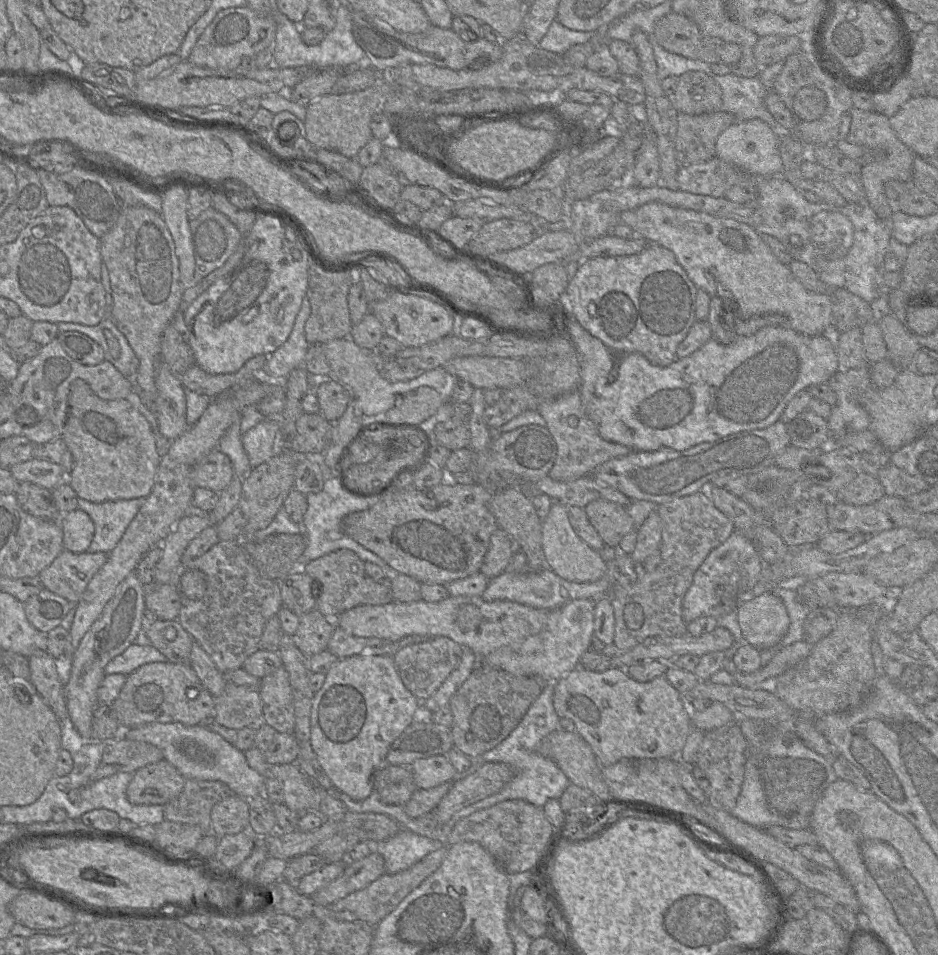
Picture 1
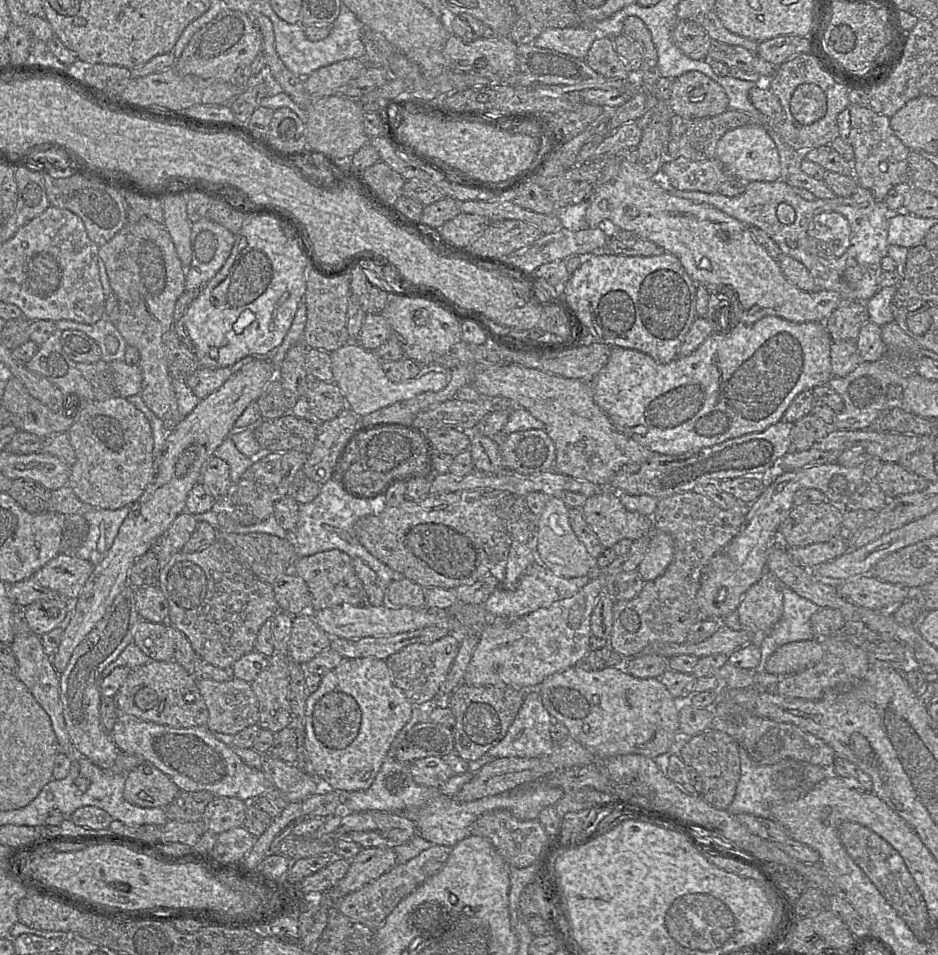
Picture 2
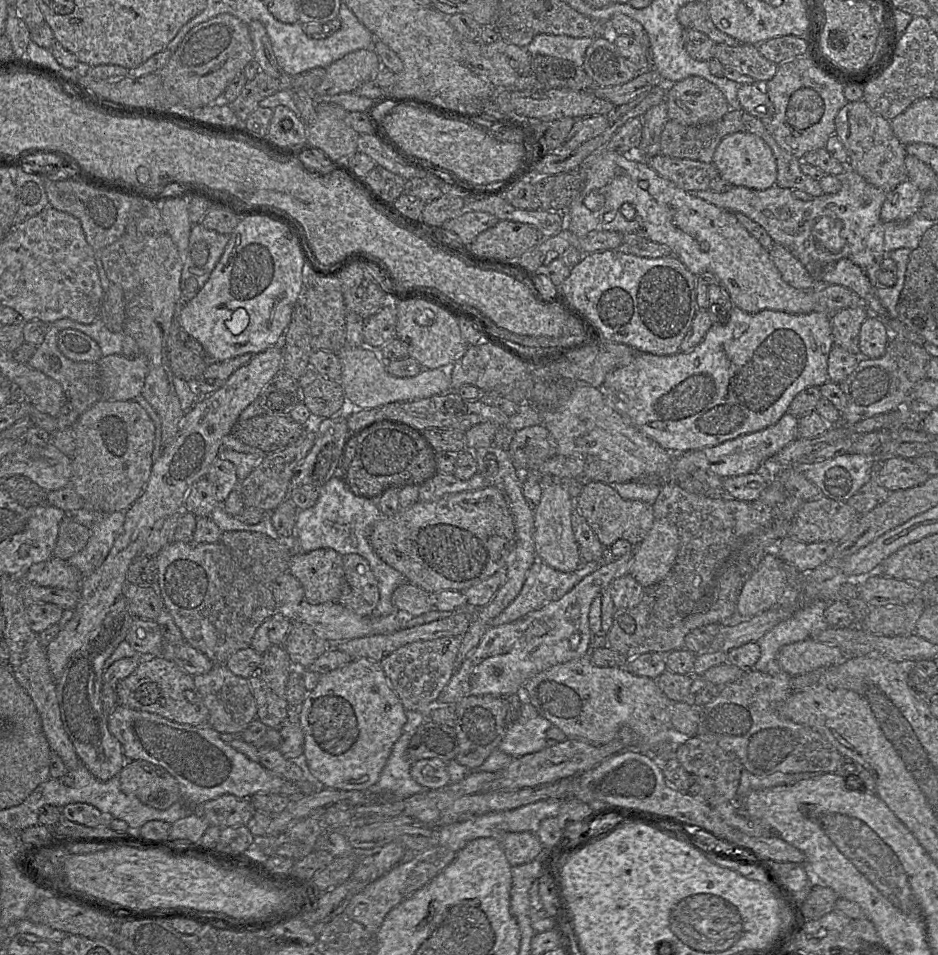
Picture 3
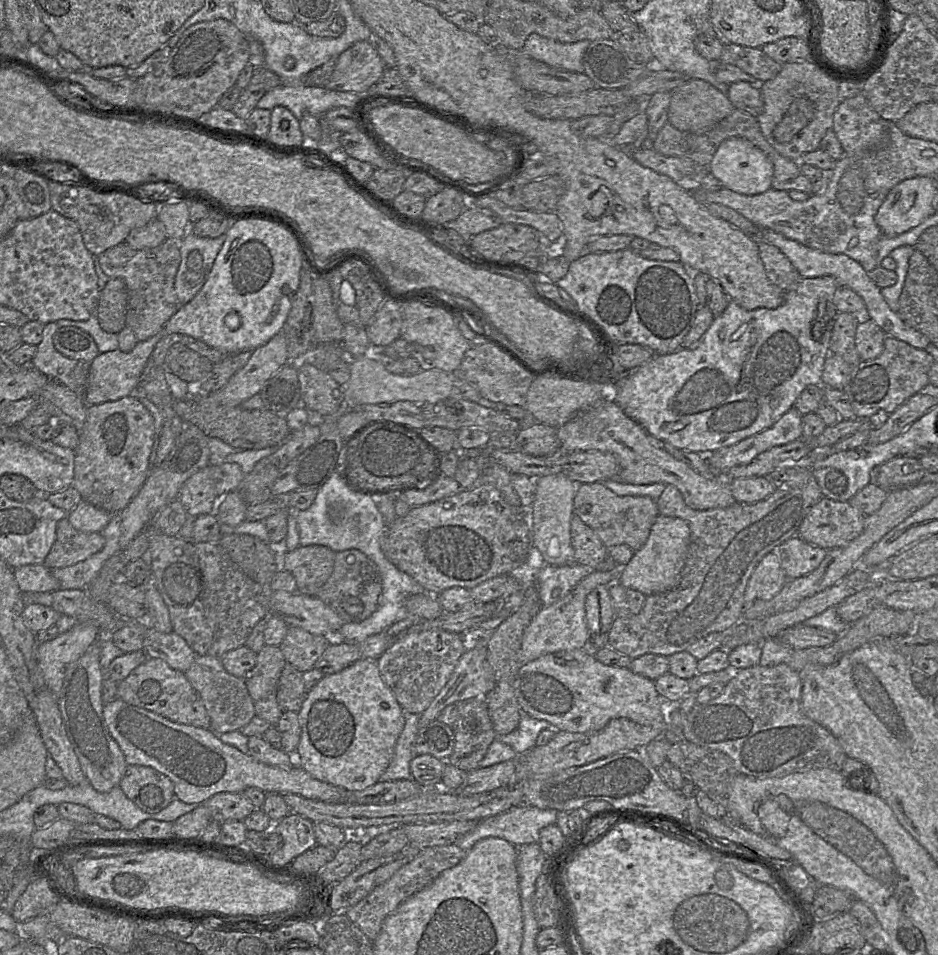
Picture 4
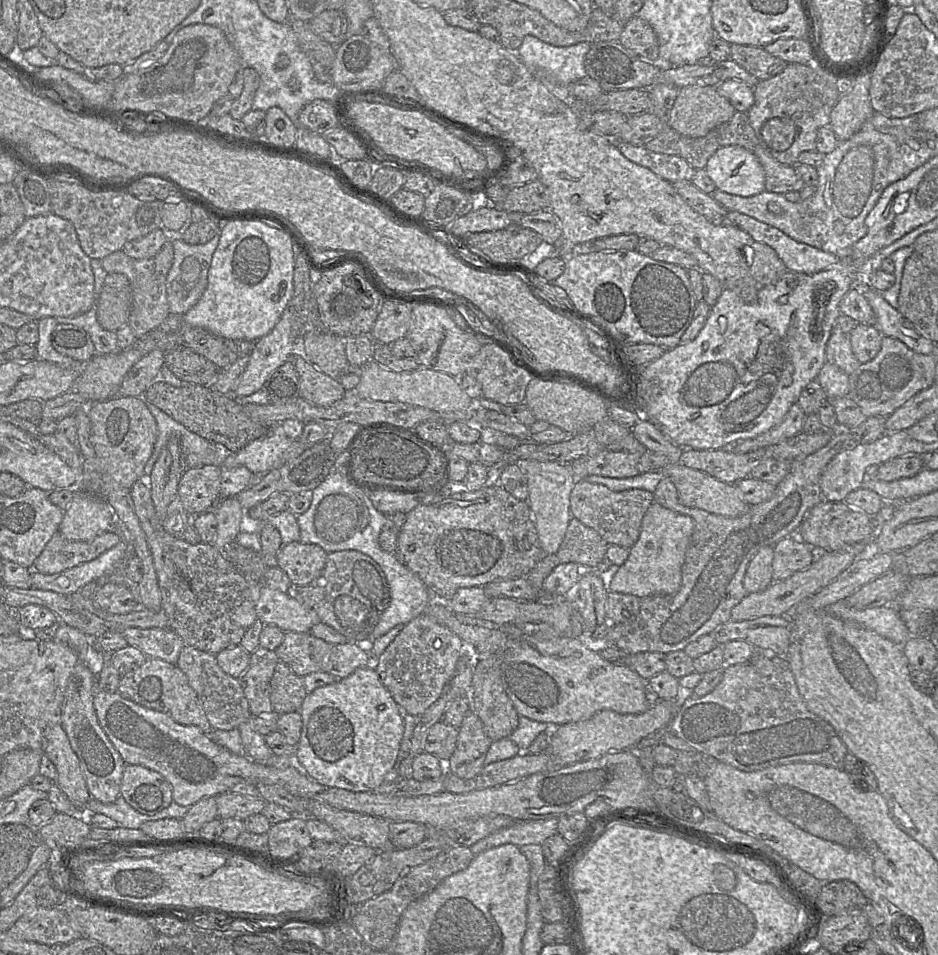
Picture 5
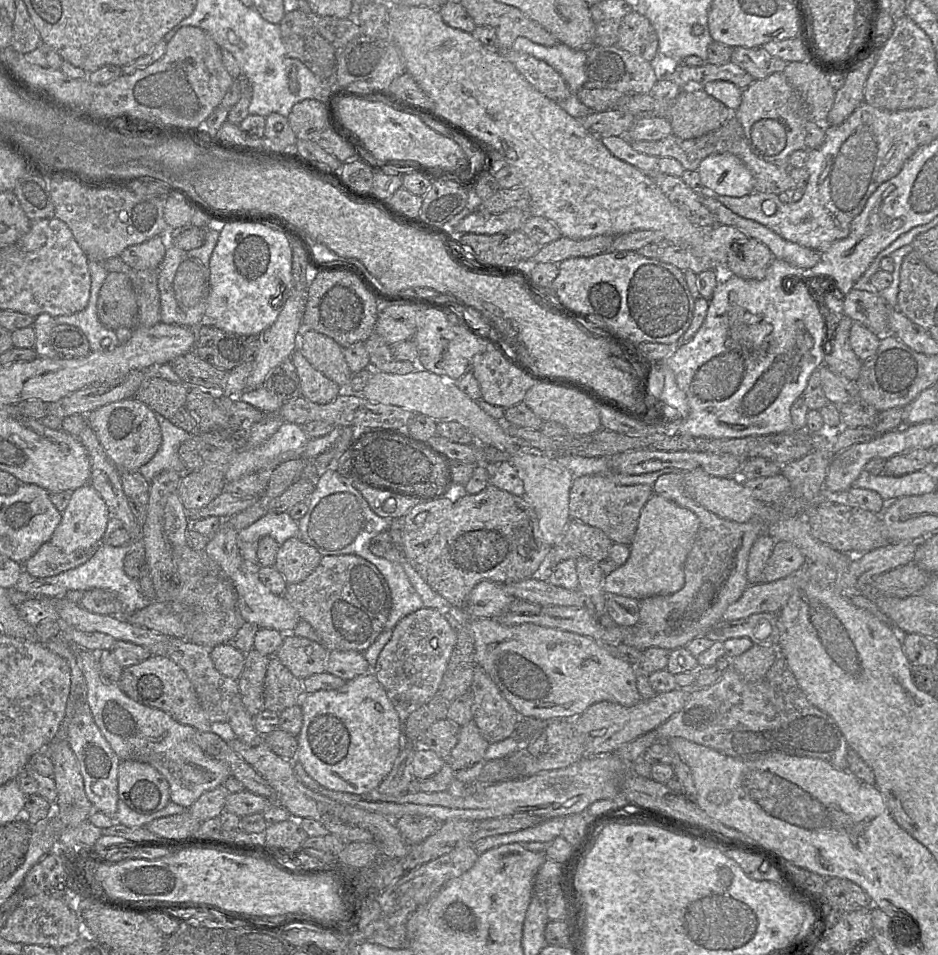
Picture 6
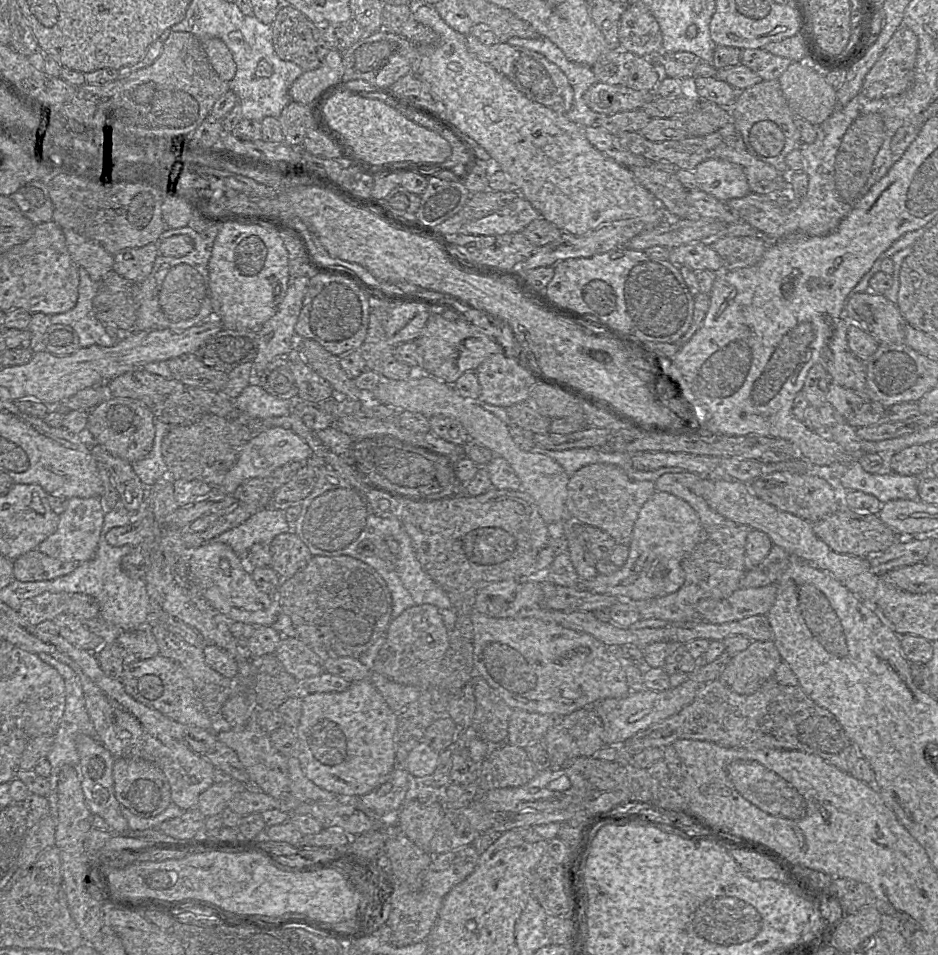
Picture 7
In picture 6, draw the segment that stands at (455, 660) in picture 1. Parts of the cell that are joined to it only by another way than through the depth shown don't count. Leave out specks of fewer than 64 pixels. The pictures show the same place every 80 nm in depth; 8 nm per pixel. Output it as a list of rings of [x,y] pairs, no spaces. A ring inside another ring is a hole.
[[[423,607],[403,617],[392,629],[392,636],[379,654],[372,671],[395,703],[418,707],[438,694],[457,633],[442,611]]]

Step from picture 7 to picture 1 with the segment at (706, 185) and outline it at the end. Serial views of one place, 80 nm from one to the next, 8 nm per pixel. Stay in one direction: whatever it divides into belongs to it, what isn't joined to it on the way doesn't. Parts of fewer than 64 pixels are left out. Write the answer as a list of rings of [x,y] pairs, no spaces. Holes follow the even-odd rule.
[[[759,119],[737,122],[727,128],[717,139],[716,156],[753,177],[782,176],[778,137],[770,126]]]

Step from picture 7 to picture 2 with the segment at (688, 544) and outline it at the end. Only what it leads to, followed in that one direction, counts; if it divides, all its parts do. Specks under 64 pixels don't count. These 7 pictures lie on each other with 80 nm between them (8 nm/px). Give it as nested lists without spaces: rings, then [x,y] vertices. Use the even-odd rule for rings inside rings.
[[[653,529],[647,552],[637,571],[644,582],[661,576],[674,557],[672,537],[663,531]]]

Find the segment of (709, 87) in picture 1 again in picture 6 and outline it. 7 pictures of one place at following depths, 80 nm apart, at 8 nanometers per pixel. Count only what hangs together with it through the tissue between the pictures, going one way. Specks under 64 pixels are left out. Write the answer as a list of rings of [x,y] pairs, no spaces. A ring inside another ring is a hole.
[[[703,89],[683,91],[672,102],[669,121],[672,134],[692,139],[720,128],[732,112]]]

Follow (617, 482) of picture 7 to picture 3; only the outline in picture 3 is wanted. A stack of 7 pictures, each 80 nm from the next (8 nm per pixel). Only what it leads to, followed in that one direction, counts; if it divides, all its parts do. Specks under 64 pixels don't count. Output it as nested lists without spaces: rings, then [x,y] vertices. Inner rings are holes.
[[[584,481],[581,493],[574,499],[590,528],[604,548],[609,548],[617,540],[627,540],[633,546],[640,544],[654,523],[653,506],[640,500],[626,500],[616,490],[603,482]]]

